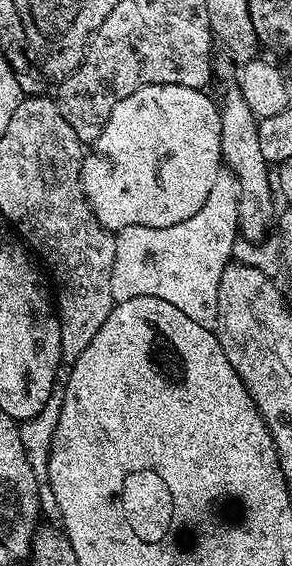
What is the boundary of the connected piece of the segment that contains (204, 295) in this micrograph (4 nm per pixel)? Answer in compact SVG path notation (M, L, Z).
M222 173L217 176L215 185L211 185L211 193L207 201L203 201L203 209L199 209L195 217L187 217L187 221L179 225L167 225L163 229L128 227L116 232L115 265L111 269L111 293L114 304L131 301L131 297L159 297L159 301L175 305L175 309L180 309L198 325L216 328L219 317L219 283L223 281L223 273L234 258L233 245L239 239L238 193L237 179L233 175Z

